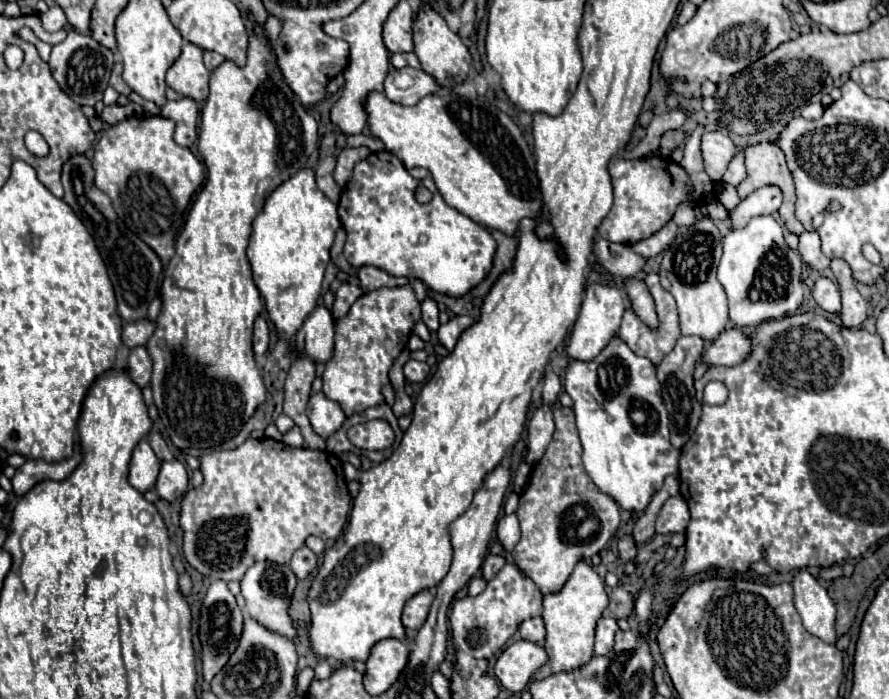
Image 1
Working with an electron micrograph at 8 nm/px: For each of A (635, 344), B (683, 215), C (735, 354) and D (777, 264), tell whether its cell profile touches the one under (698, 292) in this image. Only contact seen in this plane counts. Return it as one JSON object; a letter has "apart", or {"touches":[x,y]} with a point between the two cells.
{"A":{"touches":[675,301]},"B":{"touches":[686,226]},"C":{"touches":[718,335]},"D":{"touches":[719,280]}}

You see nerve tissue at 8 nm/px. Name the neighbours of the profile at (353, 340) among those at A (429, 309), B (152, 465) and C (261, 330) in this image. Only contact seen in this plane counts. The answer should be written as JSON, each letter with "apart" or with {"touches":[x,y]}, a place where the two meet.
{"A":{"touches":[420,311]},"B":"apart","C":"apart"}

